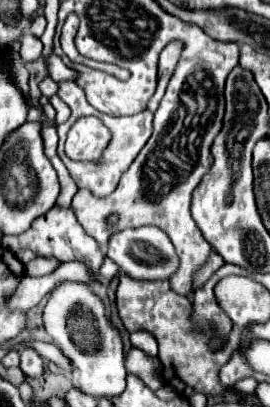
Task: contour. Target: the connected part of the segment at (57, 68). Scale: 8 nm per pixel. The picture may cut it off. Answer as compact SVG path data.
M50 53L46 61L48 61L48 75L50 75L54 81L76 79L76 71L72 71L70 67L66 67L56 53Z

